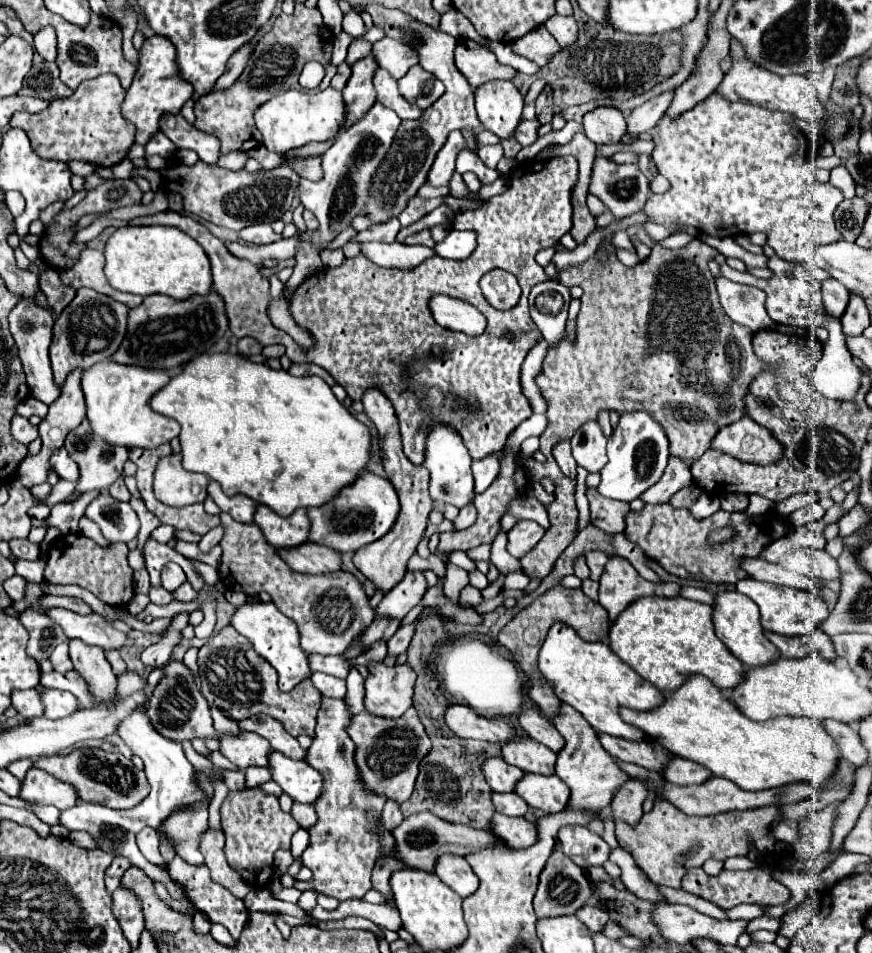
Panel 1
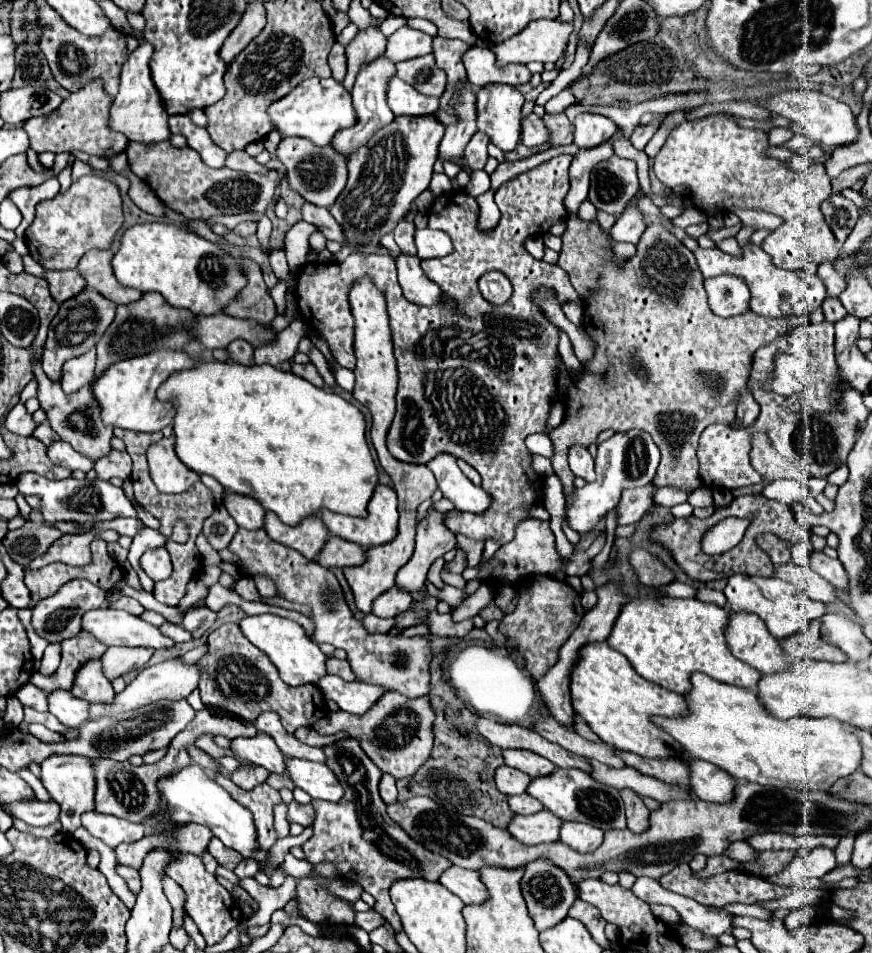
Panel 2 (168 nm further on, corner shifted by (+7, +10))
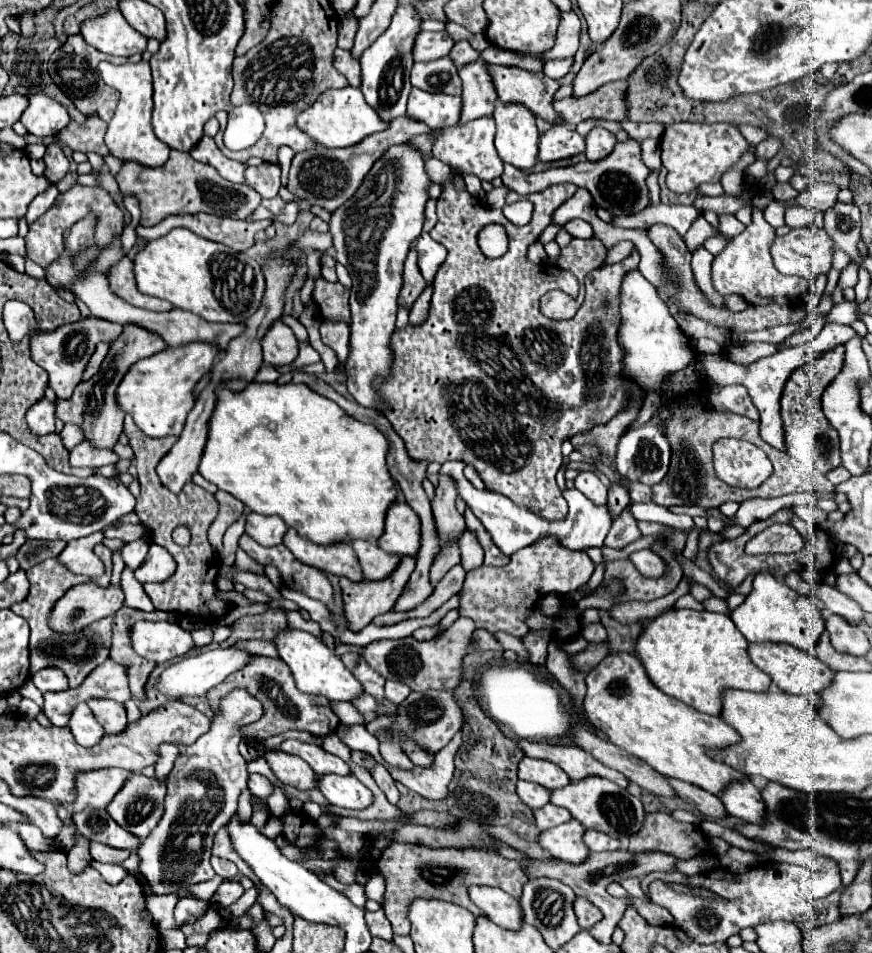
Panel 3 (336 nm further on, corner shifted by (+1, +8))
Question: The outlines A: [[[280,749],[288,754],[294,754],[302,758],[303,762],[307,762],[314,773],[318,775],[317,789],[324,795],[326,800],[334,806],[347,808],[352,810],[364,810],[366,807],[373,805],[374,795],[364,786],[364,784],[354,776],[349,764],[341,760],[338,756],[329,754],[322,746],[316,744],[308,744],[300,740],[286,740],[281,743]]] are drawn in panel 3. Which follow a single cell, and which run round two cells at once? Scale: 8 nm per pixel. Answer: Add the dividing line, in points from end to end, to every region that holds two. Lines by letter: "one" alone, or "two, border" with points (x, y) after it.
A: two, border (352, 774), (327, 773), (319, 777)

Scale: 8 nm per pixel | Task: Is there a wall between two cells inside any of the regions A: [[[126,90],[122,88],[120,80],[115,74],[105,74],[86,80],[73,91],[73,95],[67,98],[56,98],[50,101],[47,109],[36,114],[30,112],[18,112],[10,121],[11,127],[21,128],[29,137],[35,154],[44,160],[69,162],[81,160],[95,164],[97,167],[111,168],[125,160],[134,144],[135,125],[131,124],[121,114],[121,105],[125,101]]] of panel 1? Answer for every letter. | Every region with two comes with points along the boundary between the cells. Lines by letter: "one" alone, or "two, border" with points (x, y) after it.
A: one

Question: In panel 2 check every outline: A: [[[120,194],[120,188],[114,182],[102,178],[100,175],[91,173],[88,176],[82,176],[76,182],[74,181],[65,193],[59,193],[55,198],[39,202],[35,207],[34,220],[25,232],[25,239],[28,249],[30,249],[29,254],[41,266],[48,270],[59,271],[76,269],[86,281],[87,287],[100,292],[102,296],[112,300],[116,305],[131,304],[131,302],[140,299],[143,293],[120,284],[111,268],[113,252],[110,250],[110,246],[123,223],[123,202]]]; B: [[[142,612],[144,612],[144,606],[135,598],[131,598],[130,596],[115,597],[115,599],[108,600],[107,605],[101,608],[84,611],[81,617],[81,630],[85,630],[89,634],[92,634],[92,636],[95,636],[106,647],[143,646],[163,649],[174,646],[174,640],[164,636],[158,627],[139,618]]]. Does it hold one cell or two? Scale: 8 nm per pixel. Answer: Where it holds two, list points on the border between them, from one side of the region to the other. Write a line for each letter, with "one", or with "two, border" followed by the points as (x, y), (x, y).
A: two, border (109, 249), (89, 249), (79, 259), (75, 265), (76, 268)
B: two, border (107, 606), (127, 610), (138, 615)

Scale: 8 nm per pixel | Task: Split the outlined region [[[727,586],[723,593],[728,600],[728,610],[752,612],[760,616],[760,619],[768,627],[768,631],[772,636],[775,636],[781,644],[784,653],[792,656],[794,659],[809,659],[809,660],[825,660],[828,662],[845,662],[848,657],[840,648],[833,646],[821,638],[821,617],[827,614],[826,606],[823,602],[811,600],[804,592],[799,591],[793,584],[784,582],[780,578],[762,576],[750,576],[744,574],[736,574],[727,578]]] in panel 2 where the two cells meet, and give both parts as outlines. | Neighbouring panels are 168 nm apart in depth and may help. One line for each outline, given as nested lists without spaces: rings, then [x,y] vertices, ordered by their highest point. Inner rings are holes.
[[[736,574],[727,579],[728,585],[724,588],[723,593],[728,600],[728,610],[742,610],[760,616],[770,634],[778,640],[805,630],[811,620],[821,619],[827,614],[823,602],[811,600],[804,592],[797,590],[793,584],[784,582],[774,575],[762,577]]]
[[[821,619],[810,621],[805,630],[779,640],[784,653],[794,659],[825,660],[845,662],[848,657],[840,648],[821,638]]]

